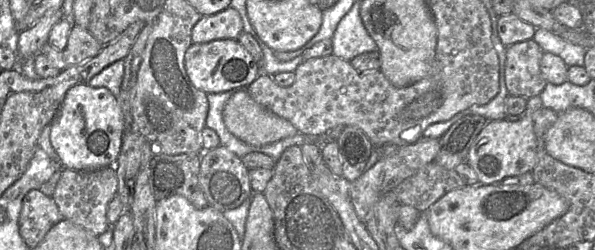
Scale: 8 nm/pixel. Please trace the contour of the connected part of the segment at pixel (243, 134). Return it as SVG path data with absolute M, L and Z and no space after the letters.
M244 88L236 90L223 108L226 128L252 146L263 146L299 133L288 120L257 103Z

